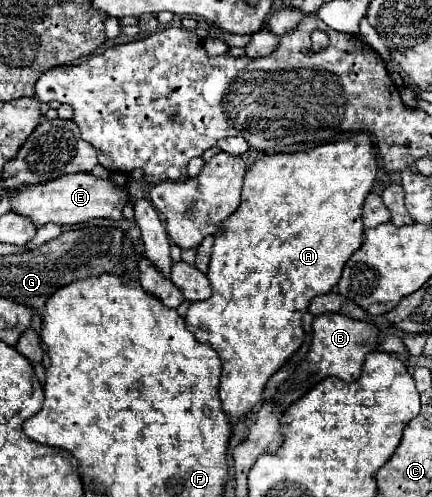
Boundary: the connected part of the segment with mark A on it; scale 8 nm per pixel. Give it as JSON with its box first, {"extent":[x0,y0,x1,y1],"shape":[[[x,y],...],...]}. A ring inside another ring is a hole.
{"extent":[185,133,377,421],"shape":[[[365,133],[351,135],[347,139],[339,139],[339,141],[333,141],[333,143],[315,147],[315,149],[299,151],[299,153],[273,153],[273,155],[265,155],[263,159],[255,161],[247,169],[243,191],[241,191],[241,205],[239,205],[239,209],[233,215],[229,215],[223,221],[221,229],[215,235],[215,245],[213,245],[211,263],[209,263],[209,271],[207,271],[207,279],[211,281],[213,295],[209,299],[205,299],[205,301],[193,301],[191,307],[189,307],[189,311],[187,311],[187,317],[185,317],[185,323],[187,323],[189,331],[199,341],[211,343],[211,347],[219,353],[219,357],[223,361],[219,397],[221,397],[221,403],[223,403],[223,411],[229,417],[237,417],[237,421],[245,419],[247,413],[251,413],[253,407],[263,401],[263,391],[265,391],[265,385],[271,379],[271,375],[301,347],[303,337],[305,337],[301,319],[309,311],[309,301],[313,297],[317,297],[317,295],[329,293],[337,285],[345,261],[363,243],[363,231],[365,231],[365,227],[363,227],[363,221],[361,221],[361,207],[363,207],[363,201],[365,201],[365,197],[367,197],[373,181],[375,181],[375,175],[377,175],[377,161],[375,161],[375,153],[373,153],[373,147],[371,147],[371,139]]]}

